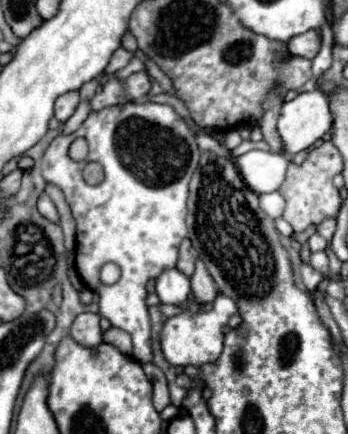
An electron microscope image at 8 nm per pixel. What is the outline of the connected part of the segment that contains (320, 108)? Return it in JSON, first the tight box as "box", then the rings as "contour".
{"box":[278,90,332,154],"contour":[[[324,90],[300,92],[294,100],[282,104],[278,132],[284,140],[284,152],[296,154],[310,148],[332,128],[330,96]]]}

